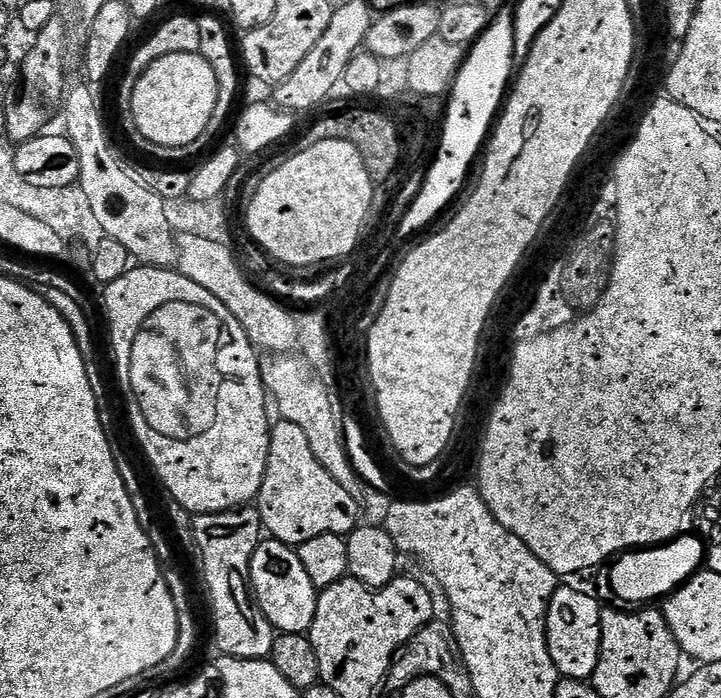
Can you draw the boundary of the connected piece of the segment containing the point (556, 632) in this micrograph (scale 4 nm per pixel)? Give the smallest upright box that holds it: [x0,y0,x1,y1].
[548,587,602,681]

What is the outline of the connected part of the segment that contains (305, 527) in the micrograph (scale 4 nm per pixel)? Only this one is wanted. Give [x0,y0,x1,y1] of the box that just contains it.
[258,422,361,546]

